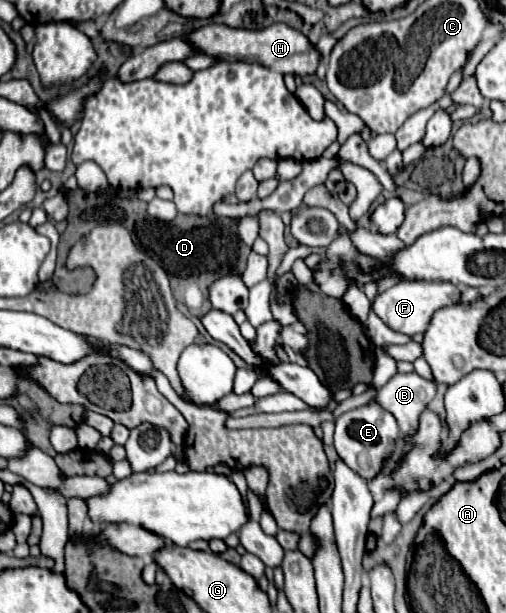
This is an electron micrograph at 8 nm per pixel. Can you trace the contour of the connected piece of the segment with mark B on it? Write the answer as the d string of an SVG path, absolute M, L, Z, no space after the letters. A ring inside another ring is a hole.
M415 371L393 375L377 393L375 401L399 423L403 440L416 433L417 417L437 393L437 383Z

